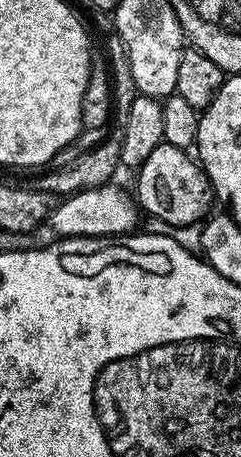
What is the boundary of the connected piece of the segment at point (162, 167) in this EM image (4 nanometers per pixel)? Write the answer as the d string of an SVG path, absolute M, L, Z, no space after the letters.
M163 141L156 148L152 148L152 152L148 152L141 166L137 167L136 174L138 174L137 205L143 211L146 209L152 217L159 218L170 226L190 226L194 221L197 223L207 217L211 209L210 202L212 203L210 181L206 179L206 173L202 171L201 165L187 151Z

